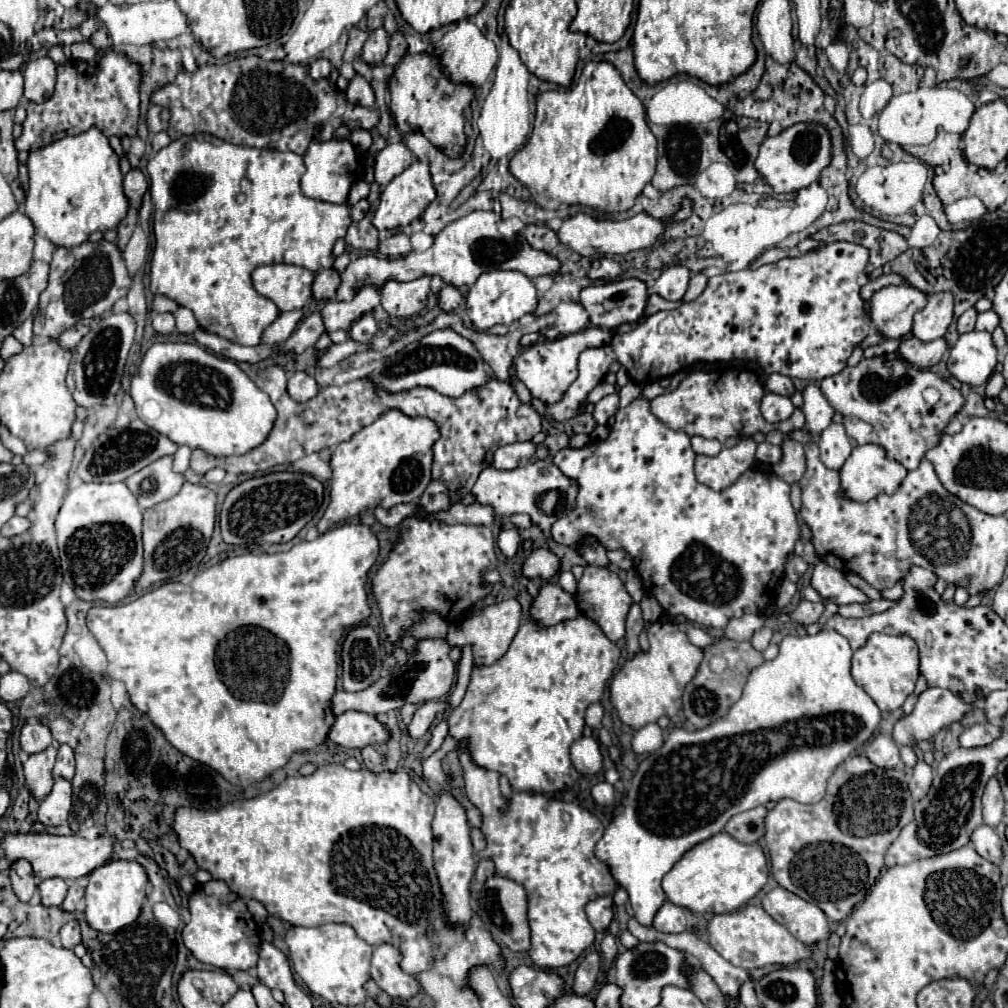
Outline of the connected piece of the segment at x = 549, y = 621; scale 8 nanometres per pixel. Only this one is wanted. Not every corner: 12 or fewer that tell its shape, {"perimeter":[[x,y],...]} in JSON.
{"perimeter":[[545,583],[531,607],[543,627],[575,619],[575,597]]}

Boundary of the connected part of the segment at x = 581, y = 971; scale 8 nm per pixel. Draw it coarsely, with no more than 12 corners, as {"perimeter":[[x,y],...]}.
{"perimeter":[[597,951],[583,957],[575,971],[573,991],[589,995],[601,971]]}

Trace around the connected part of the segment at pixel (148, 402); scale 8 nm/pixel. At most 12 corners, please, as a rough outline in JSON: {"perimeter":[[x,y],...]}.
{"perimeter":[[155,343],[147,427],[211,457],[259,447],[275,407],[237,363]]}

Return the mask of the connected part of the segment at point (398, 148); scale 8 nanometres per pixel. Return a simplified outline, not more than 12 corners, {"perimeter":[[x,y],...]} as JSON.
{"perimeter":[[403,143],[375,155],[375,181],[387,187],[411,165]]}

